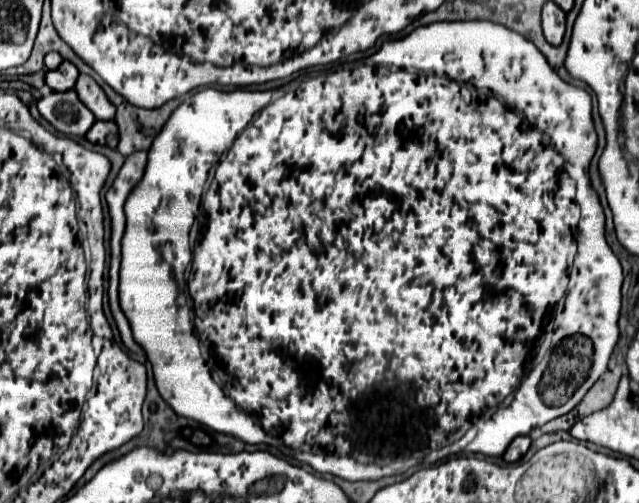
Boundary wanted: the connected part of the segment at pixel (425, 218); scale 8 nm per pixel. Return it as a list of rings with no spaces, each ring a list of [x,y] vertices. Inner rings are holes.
[[[462,20],[462,22],[436,22],[436,24],[428,24],[428,26],[422,26],[422,28],[416,28],[416,30],[412,30],[412,32],[410,32],[410,34],[408,34],[408,36],[404,36],[404,38],[400,38],[400,40],[386,40],[386,42],[384,42],[384,44],[382,44],[382,46],[380,46],[380,50],[378,50],[378,52],[376,52],[376,54],[372,54],[372,56],[368,56],[368,58],[364,58],[364,62],[362,62],[362,64],[360,64],[360,66],[352,66],[352,68],[342,68],[342,70],[334,70],[334,72],[324,72],[324,74],[318,74],[318,76],[316,76],[316,78],[310,78],[310,80],[304,80],[304,102],[271,102],[271,100],[272,100],[272,90],[266,90],[266,91],[258,91],[258,90],[256,90],[256,91],[251,91],[251,90],[247,90],[247,89],[242,89],[242,88],[237,88],[237,89],[235,89],[235,90],[233,90],[233,91],[230,91],[230,92],[225,92],[225,91],[221,91],[221,90],[216,90],[216,89],[213,89],[213,88],[207,88],[207,89],[201,89],[201,90],[198,90],[198,91],[197,91],[197,92],[194,92],[194,94],[192,94],[192,96],[188,96],[188,98],[186,98],[186,100],[184,100],[184,102],[182,102],[182,104],[180,104],[180,106],[178,106],[178,108],[176,108],[176,110],[174,110],[174,114],[170,114],[170,118],[168,118],[168,120],[166,120],[166,126],[162,126],[162,130],[160,130],[160,132],[158,132],[158,138],[154,138],[154,146],[152,146],[152,148],[150,148],[150,150],[148,150],[148,164],[146,164],[146,170],[144,170],[144,176],[142,176],[142,182],[138,182],[138,186],[134,186],[134,190],[132,190],[132,192],[130,192],[130,198],[128,198],[128,200],[126,200],[126,206],[124,206],[124,214],[126,214],[126,230],[124,230],[124,238],[122,238],[122,268],[120,268],[120,286],[118,286],[118,298],[120,298],[120,306],[122,306],[122,312],[124,312],[124,314],[126,314],[126,318],[128,318],[128,322],[130,322],[130,328],[132,328],[132,334],[134,334],[134,340],[136,340],[136,342],[138,342],[138,344],[140,344],[140,346],[142,346],[142,350],[144,350],[144,352],[146,352],[146,358],[148,358],[148,360],[150,360],[150,364],[152,364],[152,370],[154,370],[154,382],[156,382],[156,388],[158,388],[158,392],[160,392],[160,396],[162,396],[162,398],[164,398],[164,400],[166,400],[166,402],[168,402],[168,404],[170,404],[170,408],[172,408],[172,410],[174,410],[174,412],[176,412],[176,414],[178,414],[178,416],[184,416],[184,418],[190,418],[190,420],[196,420],[196,422],[200,422],[200,424],[204,424],[204,426],[208,426],[208,428],[212,428],[212,430],[216,430],[216,432],[222,432],[222,434],[230,434],[230,436],[234,436],[234,438],[238,438],[238,440],[242,440],[242,442],[246,442],[246,444],[270,444],[270,446],[286,446],[286,448],[290,448],[290,450],[298,450],[298,452],[306,452],[306,454],[322,454],[322,456],[330,456],[330,466],[326,466],[326,470],[330,470],[330,474],[332,474],[332,476],[340,476],[340,478],[342,478],[342,480],[348,480],[348,482],[360,482],[360,480],[380,480],[380,478],[384,478],[384,476],[394,476],[394,474],[404,474],[404,472],[406,472],[406,470],[408,470],[408,468],[412,468],[412,466],[414,466],[414,464],[420,464],[420,460],[424,460],[424,456],[426,456],[426,454],[428,454],[428,452],[432,452],[432,450],[440,450],[440,448],[442,448],[442,446],[448,446],[448,444],[452,444],[452,442],[454,442],[454,440],[458,440],[458,453],[461,453],[461,452],[472,452],[472,453],[476,453],[476,454],[484,454],[484,456],[502,456],[502,454],[504,454],[504,450],[506,450],[506,448],[508,448],[508,444],[510,444],[510,442],[512,442],[512,440],[514,440],[514,438],[516,438],[516,436],[520,436],[520,434],[530,434],[530,432],[532,432],[532,430],[534,430],[534,428],[540,428],[540,426],[544,426],[544,424],[546,424],[546,422],[550,422],[550,420],[554,420],[554,418],[558,418],[558,416],[564,416],[564,414],[568,414],[568,412],[570,412],[570,410],[572,410],[572,408],[574,408],[574,406],[576,406],[576,404],[578,404],[578,402],[580,402],[580,400],[582,400],[582,398],[584,398],[584,394],[586,394],[586,392],[588,392],[588,390],[590,390],[590,386],[592,386],[592,384],[594,384],[594,382],[596,382],[596,380],[598,380],[598,378],[600,378],[600,376],[602,376],[602,374],[604,374],[604,370],[606,370],[606,364],[608,364],[608,360],[610,360],[610,354],[612,354],[612,350],[614,350],[614,346],[616,346],[616,342],[618,342],[618,316],[620,316],[620,288],[622,288],[622,266],[620,266],[620,262],[618,262],[618,258],[616,258],[616,256],[614,256],[614,252],[612,252],[612,250],[610,250],[610,246],[608,246],[608,242],[606,242],[606,236],[604,236],[604,210],[602,210],[602,206],[600,206],[600,202],[598,202],[598,196],[596,196],[596,198],[592,198],[592,204],[588,204],[588,210],[586,210],[586,208],[582,208],[582,206],[578,206],[578,204],[576,204],[576,182],[574,182],[574,180],[572,180],[572,178],[570,178],[570,176],[568,176],[568,174],[566,174],[566,172],[564,172],[564,162],[590,162],[590,160],[592,160],[592,156],[594,156],[594,152],[596,152],[596,144],[598,144],[598,138],[596,138],[596,130],[594,130],[594,124],[592,124],[592,100],[590,100],[590,94],[588,94],[588,92],[586,92],[586,90],[582,90],[582,88],[576,88],[576,86],[572,86],[572,84],[568,84],[568,82],[564,82],[564,80],[562,80],[562,78],[560,78],[560,76],[558,76],[558,74],[556,74],[556,70],[554,70],[554,68],[552,68],[552,66],[550,66],[550,64],[548,64],[548,62],[546,62],[546,58],[544,58],[544,56],[542,56],[542,52],[540,52],[540,50],[538,50],[538,48],[536,48],[536,46],[534,46],[534,44],[532,44],[532,42],[530,42],[530,40],[526,40],[526,38],[522,38],[522,36],[520,36],[520,34],[518,34],[518,32],[512,32],[512,30],[508,30],[508,28],[506,28],[506,26],[502,26],[502,24],[496,24],[496,22],[488,22],[488,20]],[[218,150],[228,150],[228,152],[226,152],[226,158],[224,158],[224,160],[222,160],[222,162],[218,162],[218,166],[216,166],[216,172],[214,172],[214,180],[212,180],[212,184],[210,184],[210,186],[208,186],[208,188],[206,188],[206,190],[202,190],[202,188],[204,188],[204,184],[206,184],[206,178],[208,178],[208,172],[210,172],[210,162],[214,162],[214,158],[218,158]],[[188,262],[192,262],[192,272],[190,272],[190,276],[188,276],[188,294],[190,294],[190,302],[192,302],[192,312],[194,312],[194,324],[192,324],[192,316],[190,316],[190,306],[188,306],[188,296],[186,296],[186,284],[187,284],[187,282],[186,282],[186,279],[185,279],[185,268],[186,268],[186,267],[187,267],[187,265],[188,265]],[[562,284],[566,284],[566,290],[567,290],[567,291],[568,291],[568,292],[566,292],[566,298],[564,298],[564,308],[562,308],[562,314],[560,314],[560,324],[558,324],[558,326],[556,326],[556,320],[554,320],[554,318],[552,318],[552,316],[554,316],[554,312],[556,312],[556,306],[560,306],[560,304],[562,304]],[[550,332],[552,332],[552,338],[550,338],[550,340],[552,340],[552,344],[550,344],[550,348],[548,348],[548,352],[546,352],[546,354],[544,354],[544,358],[542,358],[542,360],[540,360],[540,362],[536,362],[536,348],[538,348],[538,346],[540,346],[540,342],[542,342],[542,338],[544,338],[544,336],[546,336],[546,334],[550,334]],[[576,334],[582,334],[582,336],[584,336],[584,338],[588,338],[588,340],[590,340],[590,344],[592,344],[592,366],[590,366],[590,370],[588,370],[588,374],[586,374],[586,378],[584,378],[584,382],[582,382],[582,386],[578,386],[578,388],[576,388],[576,390],[574,390],[574,394],[572,394],[572,396],[570,396],[570,398],[568,398],[568,400],[566,400],[566,402],[564,402],[564,404],[560,404],[560,406],[546,406],[546,404],[544,404],[544,402],[542,402],[542,398],[540,398],[540,394],[538,394],[538,384],[540,384],[540,378],[542,378],[542,374],[544,374],[544,370],[546,370],[546,366],[548,366],[548,362],[550,362],[550,354],[552,354],[552,350],[554,350],[554,348],[558,348],[558,346],[562,346],[562,340],[564,340],[564,338],[570,338],[570,336],[576,336]],[[200,344],[202,344],[202,346],[204,346],[204,352],[210,352],[210,354],[212,354],[212,356],[214,356],[214,358],[216,358],[216,364],[218,364],[218,368],[220,368],[220,372],[218,372],[218,376],[220,376],[220,380],[222,380],[222,384],[224,384],[224,390],[226,390],[226,394],[228,394],[228,398],[226,398],[226,394],[224,394],[224,390],[222,390],[222,388],[220,388],[220,386],[218,386],[218,384],[216,384],[216,382],[214,382],[214,380],[212,380],[212,376],[210,376],[210,370],[208,370],[208,366],[206,366],[206,362],[204,362],[204,358],[202,358],[202,356],[201,356],[201,355],[202,355],[202,354],[201,354],[201,349],[200,349]],[[232,386],[234,386],[234,390],[232,390],[232,392],[236,392],[236,388],[240,388],[240,392],[244,392],[244,396],[238,396],[238,394],[230,394],[230,388],[232,388]],[[510,394],[514,394],[514,398],[512,398],[512,402],[510,402],[510,404],[508,404],[508,406],[504,406],[504,408],[502,408],[502,406],[500,406],[500,404],[504,404],[504,398],[508,398],[508,396],[510,396]]]

